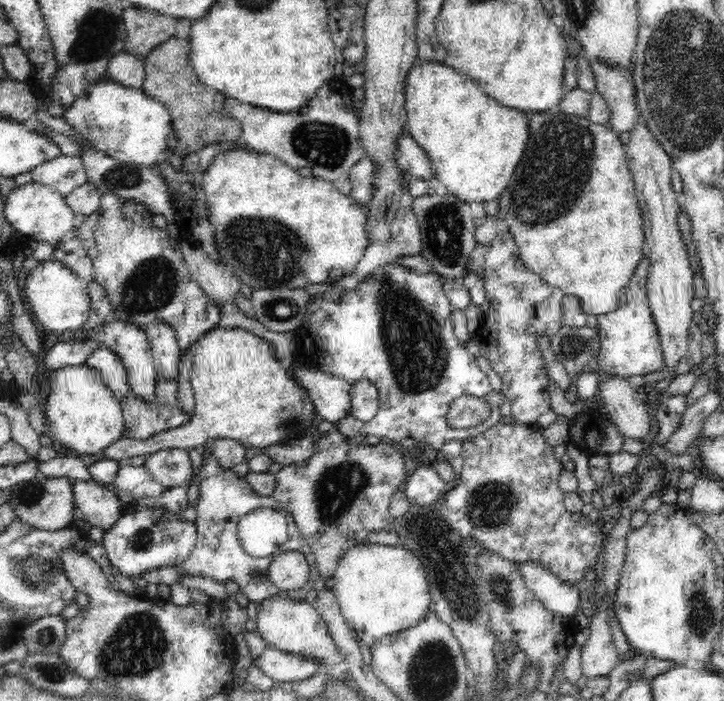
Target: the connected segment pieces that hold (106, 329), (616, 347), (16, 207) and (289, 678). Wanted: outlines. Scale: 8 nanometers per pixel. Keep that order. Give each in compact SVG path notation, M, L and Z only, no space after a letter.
M110 320L104 325L98 326L94 331L92 339L100 341L108 347L116 356L121 358L127 374L128 384L132 387L134 396L141 398L144 402L152 404L156 400L156 367L152 358L151 346L147 334L140 327L128 321Z
M643 258L619 295L619 306L612 313L600 315L598 318L600 348L596 358L598 368L607 374L630 378L638 374L650 374L664 366L658 328L647 297L649 265L650 259Z
M32 182L17 187L8 197L4 208L5 220L23 240L36 239L56 245L66 233L73 231L79 217L68 207L65 197L52 191L50 187Z
M268 646L254 660L260 667L260 671L264 671L269 679L279 683L300 683L323 669L320 663L316 663L316 660L306 659Z

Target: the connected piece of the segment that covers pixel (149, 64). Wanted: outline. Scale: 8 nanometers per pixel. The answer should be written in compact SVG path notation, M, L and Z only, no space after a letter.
M177 36L165 40L143 59L145 79L143 91L153 99L160 101L169 110L174 136L180 140L180 146L186 150L202 148L202 142L208 144L234 141L242 134L242 125L233 118L224 106L225 94L211 90L202 84L191 63L191 44L189 39Z

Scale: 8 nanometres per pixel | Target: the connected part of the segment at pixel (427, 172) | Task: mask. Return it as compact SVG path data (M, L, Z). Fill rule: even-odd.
M404 129L397 138L395 159L399 168L405 170L412 178L420 178L426 181L434 178L434 172L428 155L424 149L412 138L412 135Z

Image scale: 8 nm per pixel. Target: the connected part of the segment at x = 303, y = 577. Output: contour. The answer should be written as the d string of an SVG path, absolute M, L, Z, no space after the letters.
M279 552L268 566L265 576L280 590L302 588L309 579L309 564L301 552Z

